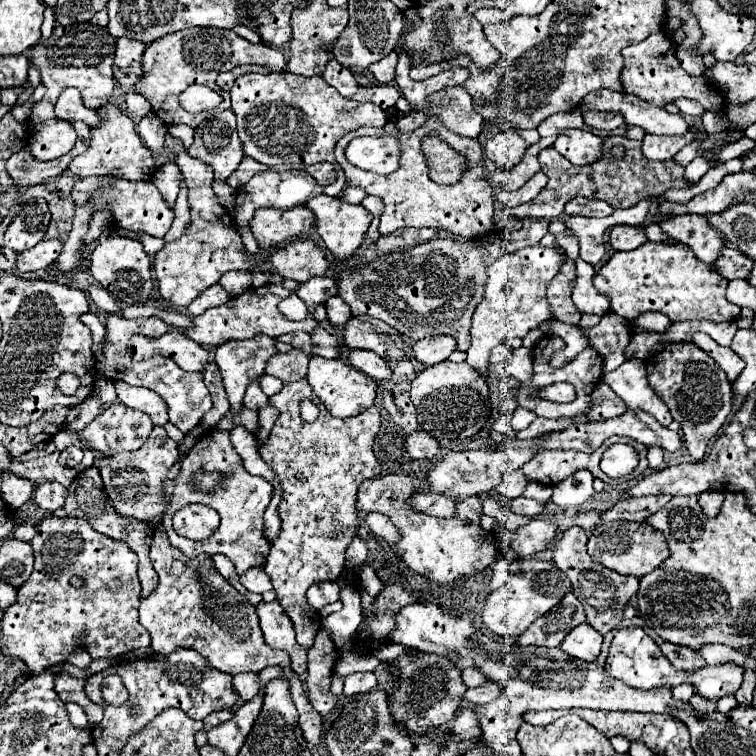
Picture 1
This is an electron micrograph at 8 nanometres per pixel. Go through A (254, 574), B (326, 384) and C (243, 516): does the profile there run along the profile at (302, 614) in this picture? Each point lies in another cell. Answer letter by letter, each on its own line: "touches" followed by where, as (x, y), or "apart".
A: touches (269, 577)
B: touches (327, 408)
C: touches (267, 554)

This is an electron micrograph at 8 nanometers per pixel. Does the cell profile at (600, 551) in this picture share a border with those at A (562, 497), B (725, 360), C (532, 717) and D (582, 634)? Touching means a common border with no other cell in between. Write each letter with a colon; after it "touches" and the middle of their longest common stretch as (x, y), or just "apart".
A: apart
B: apart
C: apart
D: apart

